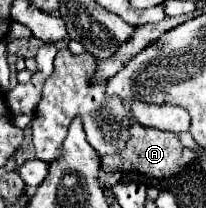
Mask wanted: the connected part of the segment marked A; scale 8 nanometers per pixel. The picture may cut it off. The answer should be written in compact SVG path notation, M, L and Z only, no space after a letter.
M137 123L131 127L131 131L133 131L131 139L129 139L127 147L121 151L121 155L115 155L115 157L109 155L109 157L101 159L101 169L105 173L117 173L117 171L131 173L131 171L137 171L137 173L147 175L151 179L167 179L167 177L177 175L185 167L185 163L181 159L183 145L181 145L181 141L175 133L141 127Z

